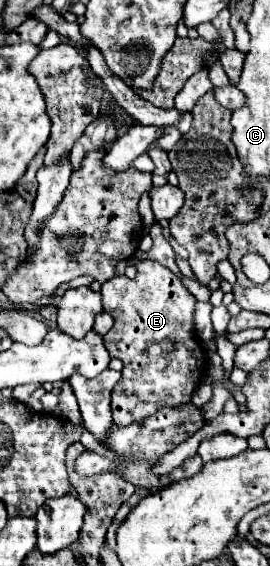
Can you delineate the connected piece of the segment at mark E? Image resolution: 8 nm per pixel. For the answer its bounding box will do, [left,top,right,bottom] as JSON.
[101,259,207,425]

